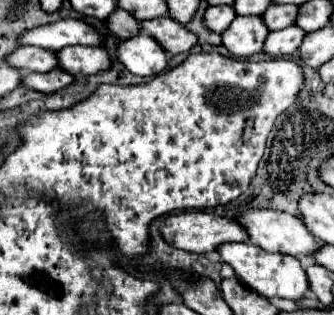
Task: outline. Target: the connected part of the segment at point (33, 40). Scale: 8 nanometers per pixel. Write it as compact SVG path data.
M57 20L47 26L33 28L21 36L21 44L33 44L45 50L61 50L65 46L103 46L103 36L97 28L83 20Z

